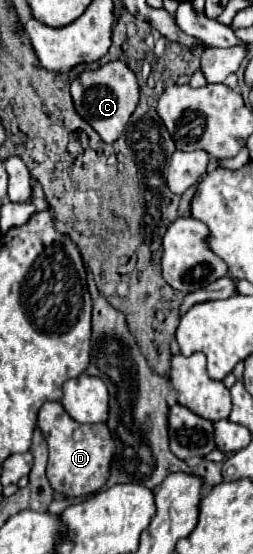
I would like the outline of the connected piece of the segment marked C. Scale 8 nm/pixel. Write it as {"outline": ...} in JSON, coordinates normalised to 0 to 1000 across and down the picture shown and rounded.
{"outline":[[[435,110],[387,125],[332,128],[285,146],[277,164],[308,208],[395,244],[411,258],[451,258],[490,240],[490,229],[530,204],[553,175],[545,143],[482,110]]]}

